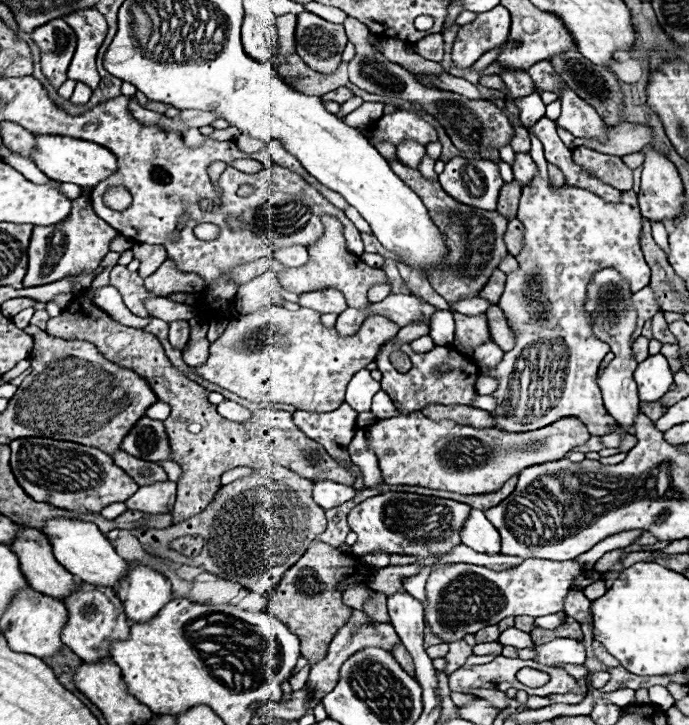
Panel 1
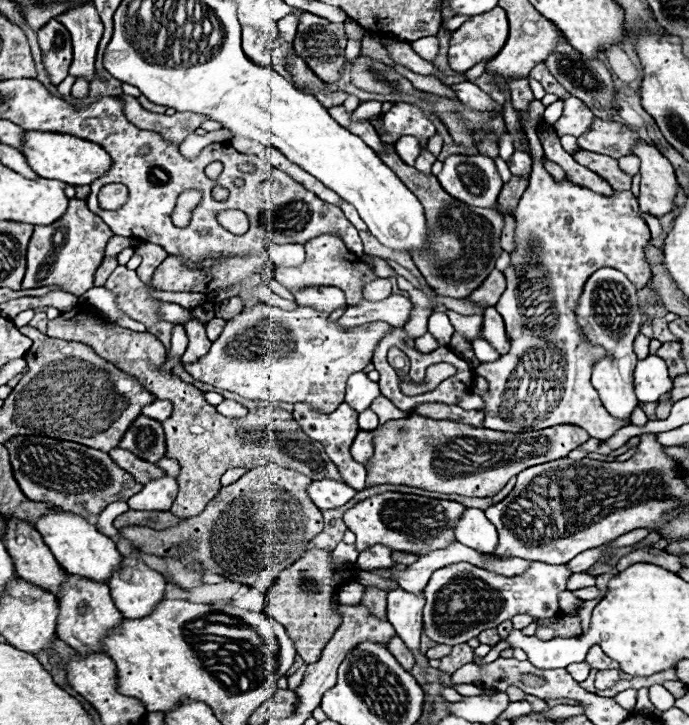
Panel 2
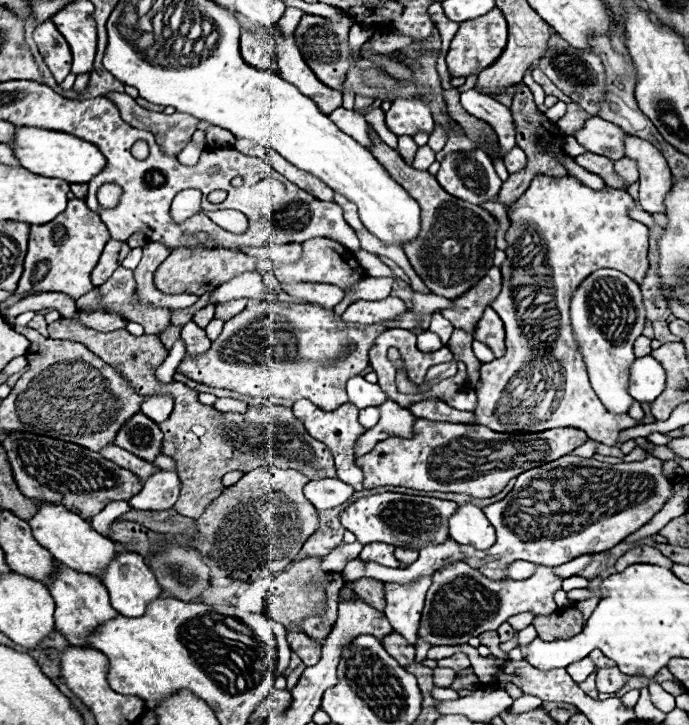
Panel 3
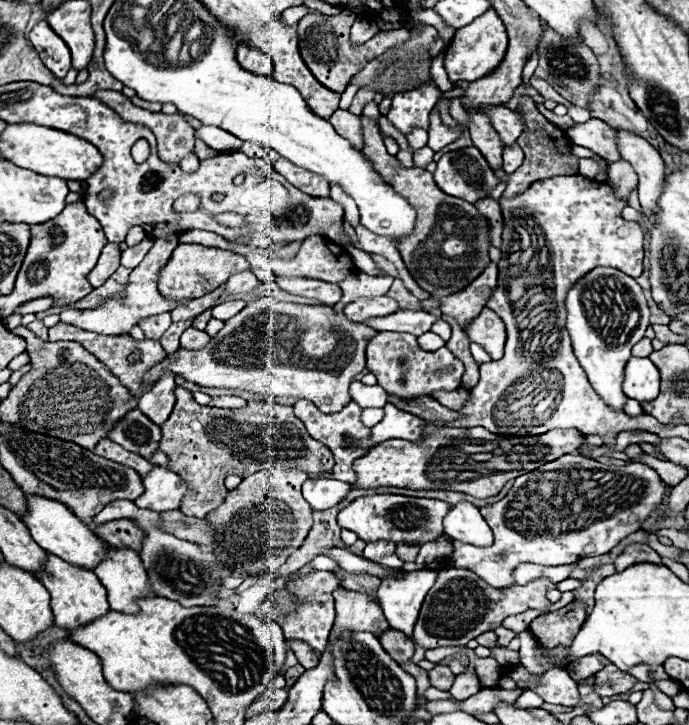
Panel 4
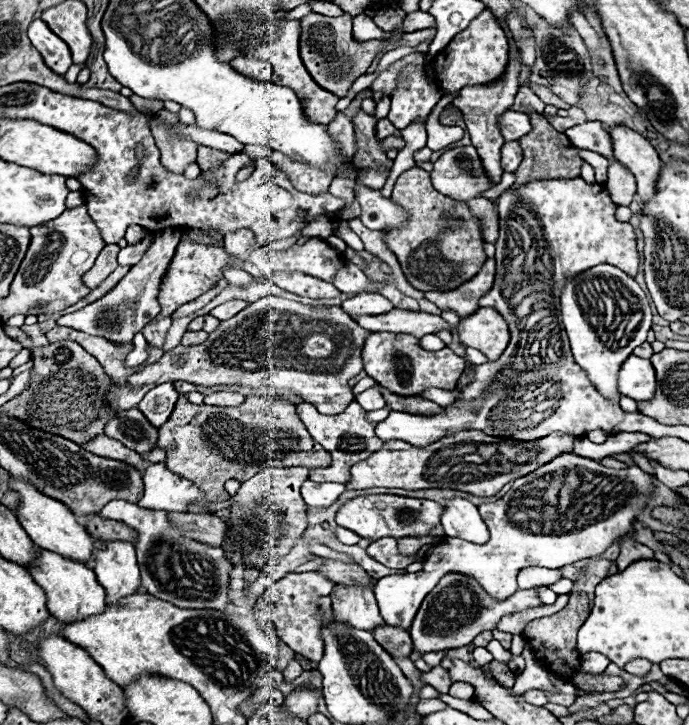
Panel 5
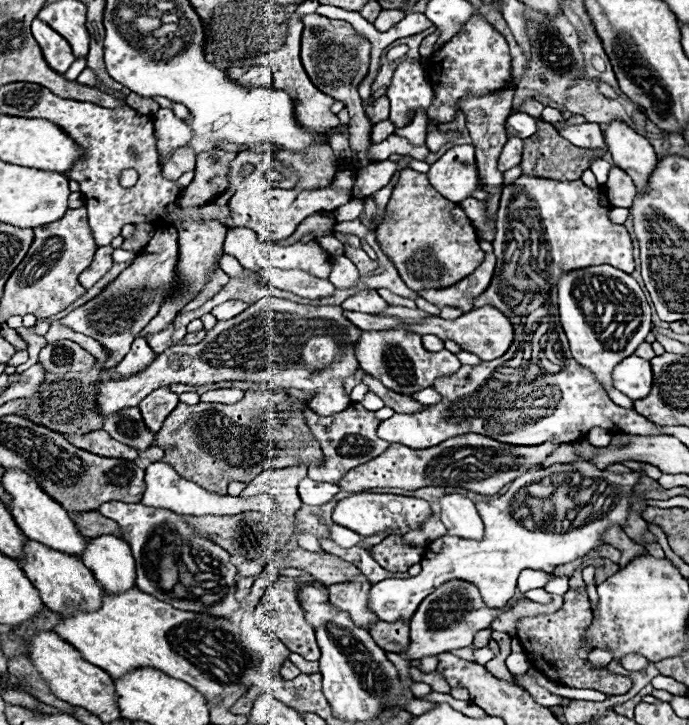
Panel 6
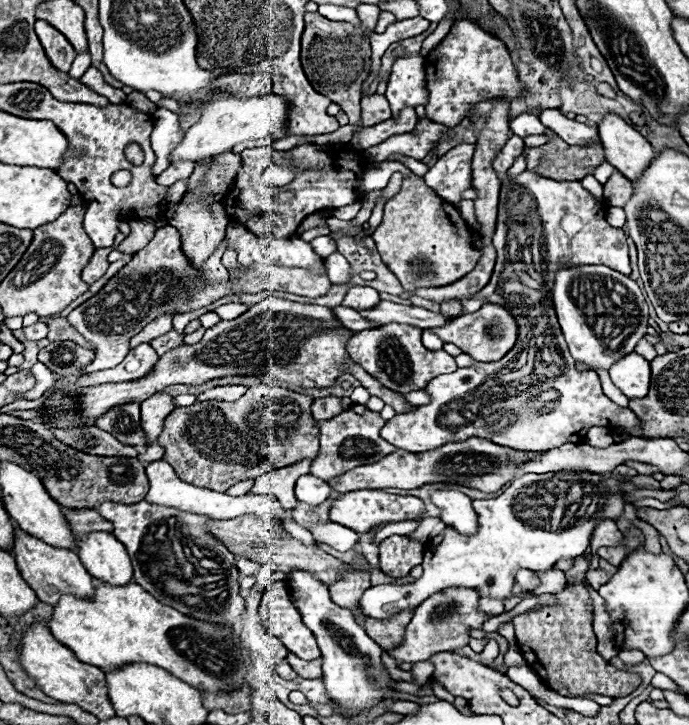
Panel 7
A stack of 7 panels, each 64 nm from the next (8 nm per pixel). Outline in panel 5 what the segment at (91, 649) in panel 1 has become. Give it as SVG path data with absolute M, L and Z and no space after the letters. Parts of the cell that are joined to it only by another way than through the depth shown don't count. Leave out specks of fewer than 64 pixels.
M40 550L40 556L28 570L30 570L32 578L44 588L44 592L48 596L48 610L56 620L60 620L64 624L74 624L78 620L96 616L106 610L106 590L98 584L96 574L90 568L86 568L84 564L66 560L60 554L54 554L48 550Z

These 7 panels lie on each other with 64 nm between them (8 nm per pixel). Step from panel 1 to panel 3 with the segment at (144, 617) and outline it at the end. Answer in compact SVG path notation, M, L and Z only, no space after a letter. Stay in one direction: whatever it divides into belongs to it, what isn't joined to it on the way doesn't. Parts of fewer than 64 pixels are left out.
M124 552L124 554L116 554L116 558L108 564L108 568L104 570L104 574L100 576L100 580L104 582L104 586L108 588L110 592L110 602L112 606L124 614L124 616L132 616L132 618L138 618L138 616L144 616L150 600L156 600L160 598L162 594L162 588L156 580L156 576L152 576L150 568L144 564L144 558L136 552Z

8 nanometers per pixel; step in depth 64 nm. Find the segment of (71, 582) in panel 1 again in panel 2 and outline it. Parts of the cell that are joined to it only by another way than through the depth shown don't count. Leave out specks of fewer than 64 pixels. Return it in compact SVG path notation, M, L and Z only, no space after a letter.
M10 518L8 520L8 530L6 530L6 536L2 540L10 552L10 556L14 558L14 566L16 566L16 574L26 580L26 582L32 582L36 584L38 588L50 592L50 594L56 594L60 590L60 586L64 584L64 580L68 580L68 572L54 560L50 548L44 544L40 532L36 532L34 526L30 526L28 522L22 522L22 520L16 520L16 518Z

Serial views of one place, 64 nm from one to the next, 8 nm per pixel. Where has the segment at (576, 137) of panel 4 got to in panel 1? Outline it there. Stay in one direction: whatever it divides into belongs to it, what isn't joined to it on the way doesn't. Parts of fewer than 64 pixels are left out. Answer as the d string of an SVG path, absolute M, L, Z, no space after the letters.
M616 124L610 126L608 130L608 142L600 144L596 140L584 140L584 138L576 138L572 144L580 146L586 144L592 150L604 152L604 154L614 154L614 156L626 156L632 152L640 152L642 148L652 144L652 128L644 126L644 124Z

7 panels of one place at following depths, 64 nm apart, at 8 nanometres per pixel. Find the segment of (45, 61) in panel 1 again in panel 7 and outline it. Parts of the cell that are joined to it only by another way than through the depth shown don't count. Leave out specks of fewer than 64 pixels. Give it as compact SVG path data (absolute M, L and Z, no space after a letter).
M36 20L36 34L38 34L38 38L44 46L44 52L46 52L48 60L52 62L52 66L60 72L68 72L74 58L76 58L76 52L68 44L68 40L44 20Z

